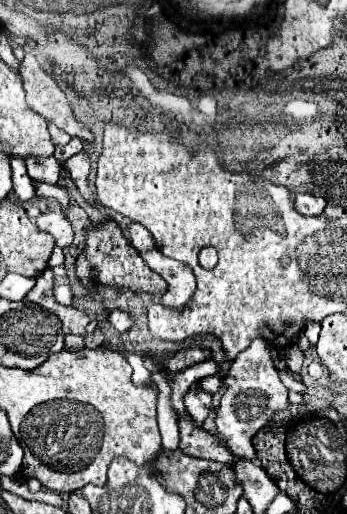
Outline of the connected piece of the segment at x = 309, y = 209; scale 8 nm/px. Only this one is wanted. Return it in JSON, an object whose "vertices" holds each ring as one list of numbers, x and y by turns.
{"vertices":[[296,194,294,208,304,216,320,216,326,206,326,200,312,194]]}

